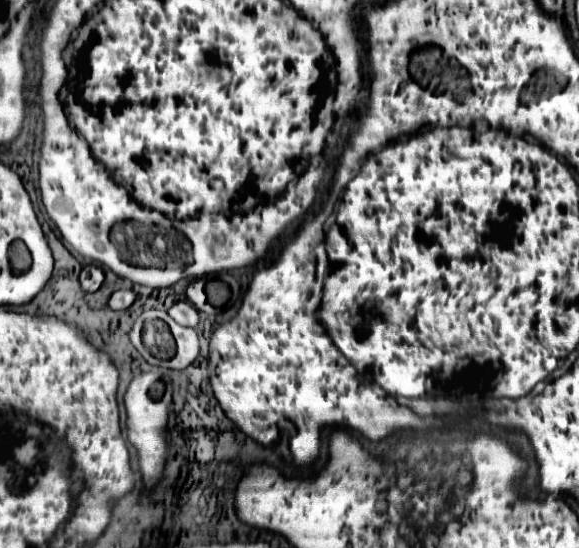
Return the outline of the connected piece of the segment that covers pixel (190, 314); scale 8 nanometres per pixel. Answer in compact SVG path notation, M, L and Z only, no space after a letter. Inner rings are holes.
M179 301L169 309L169 315L179 323L179 325L187 325L187 327L197 327L199 323L199 313L197 309L187 303L187 301Z

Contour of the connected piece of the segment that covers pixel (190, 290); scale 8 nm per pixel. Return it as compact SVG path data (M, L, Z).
M205 279L193 281L189 287L186 287L185 294L187 299L193 303L199 311L205 311L205 313L209 313L209 315L215 315L219 313L219 311L207 303L207 296L204 290L205 282Z

